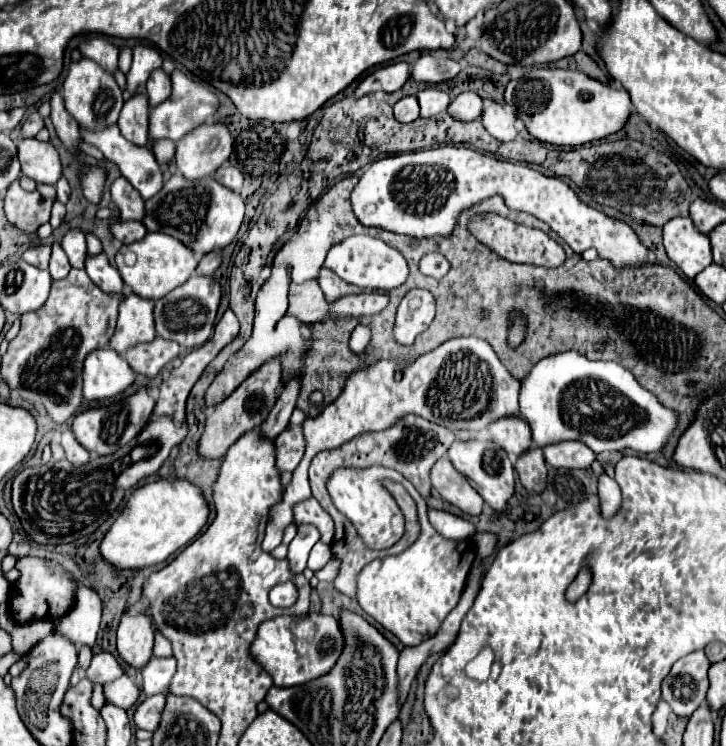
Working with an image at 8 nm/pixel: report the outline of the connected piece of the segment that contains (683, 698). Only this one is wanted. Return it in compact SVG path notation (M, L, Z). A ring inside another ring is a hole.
M697 650L677 660L671 672L665 676L661 698L673 708L677 716L691 716L693 710L705 702L709 688L707 668L709 660L705 658L705 652Z

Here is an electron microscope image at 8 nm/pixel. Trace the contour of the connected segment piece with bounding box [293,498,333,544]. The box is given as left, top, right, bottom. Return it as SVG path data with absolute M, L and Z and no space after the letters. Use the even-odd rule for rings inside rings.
M307 498L305 502L297 502L293 506L293 524L311 524L321 532L321 540L325 544L331 544L333 540L333 520L329 518L327 512L315 502L315 498Z

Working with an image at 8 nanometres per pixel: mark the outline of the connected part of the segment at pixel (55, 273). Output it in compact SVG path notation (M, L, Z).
M53 244L53 254L51 254L51 262L49 262L49 274L53 280L61 280L69 274L71 266L69 266L69 260L63 252L63 248L59 244Z

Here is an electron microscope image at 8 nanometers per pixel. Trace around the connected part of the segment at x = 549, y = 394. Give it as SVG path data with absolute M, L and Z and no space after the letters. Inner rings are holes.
M577 352L553 354L539 360L529 372L529 376L521 382L519 406L521 406L521 416L531 426L533 444L537 448L545 448L549 444L567 442L567 440L579 440L587 444L595 454L607 450L611 452L623 450L623 448L631 448L641 454L661 452L679 424L677 414L671 408L663 406L655 394L641 388L629 370L625 370L617 362L601 362L601 360L591 362Z

